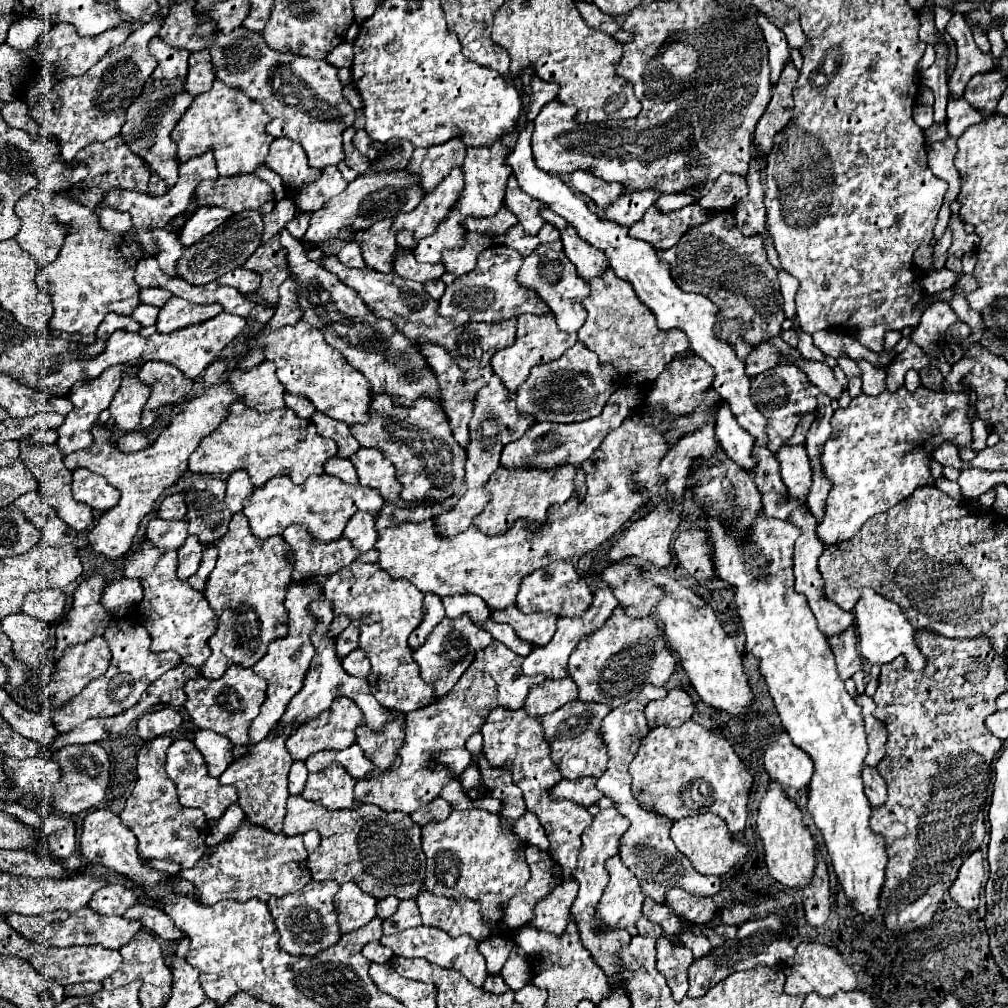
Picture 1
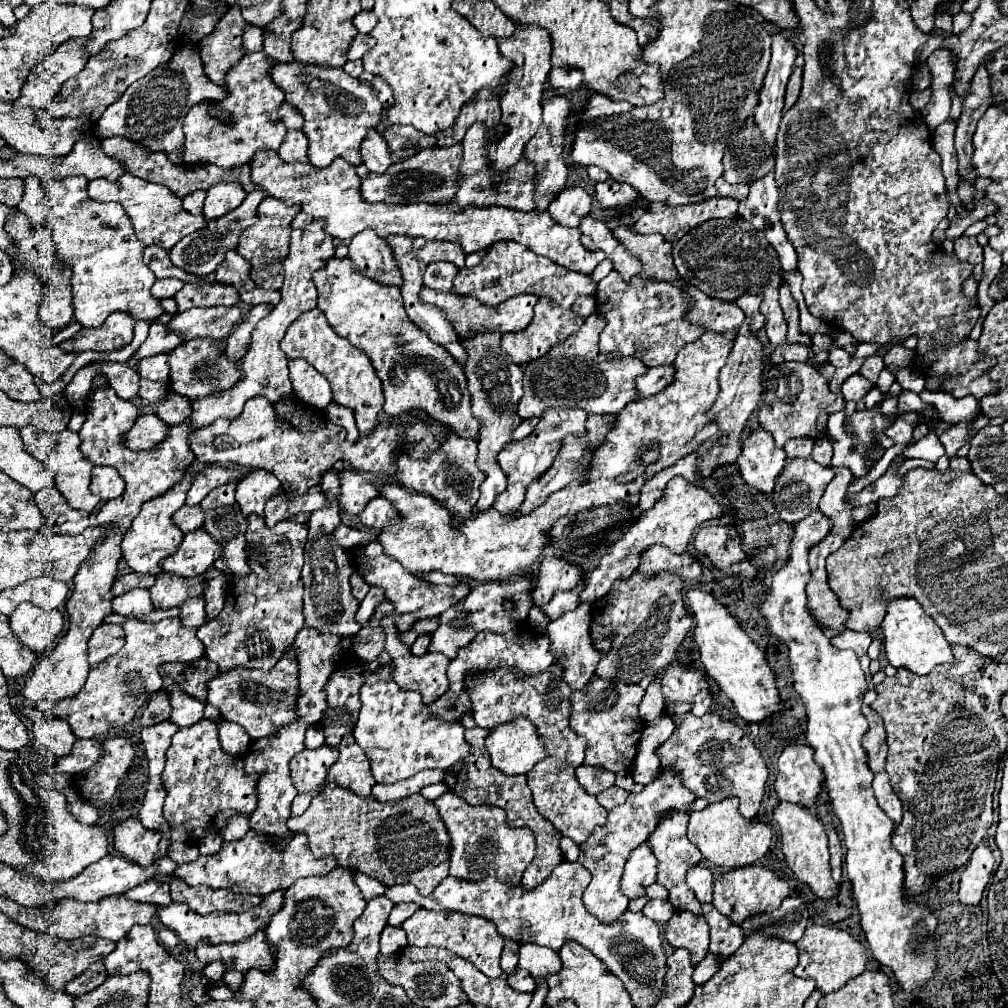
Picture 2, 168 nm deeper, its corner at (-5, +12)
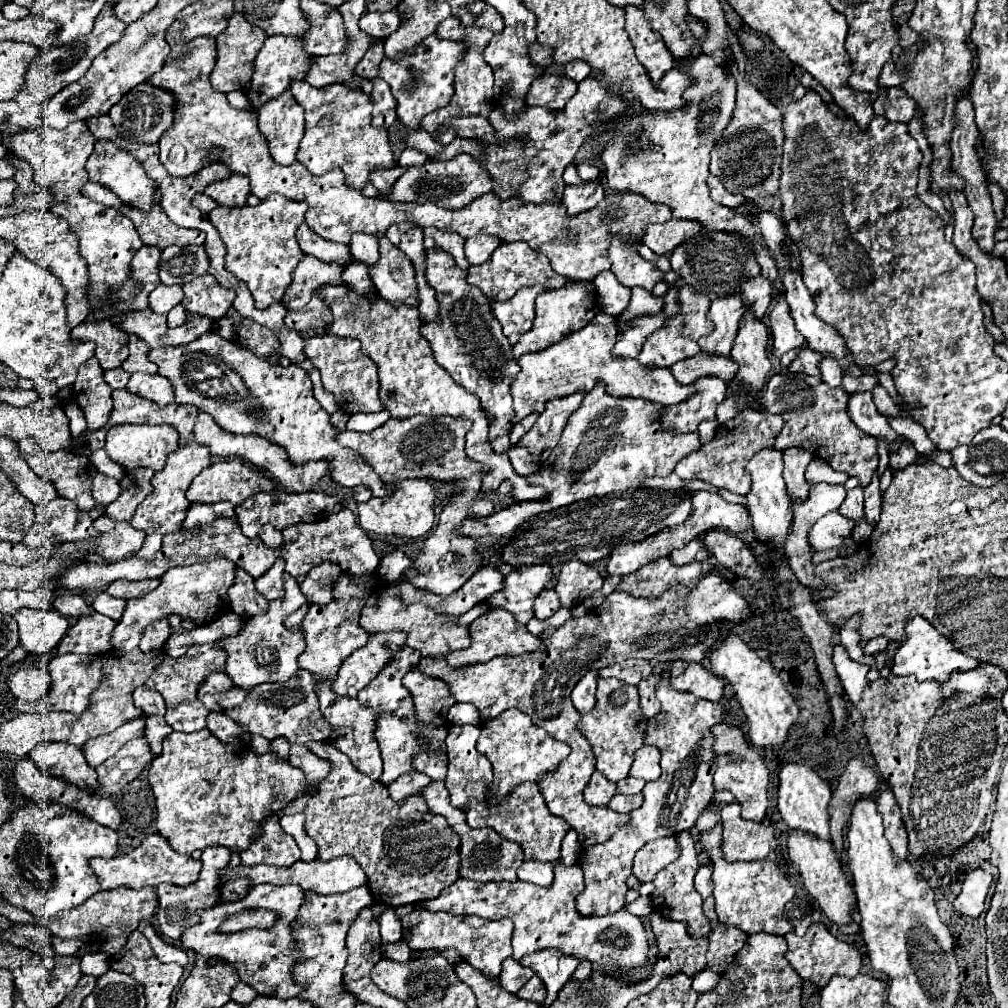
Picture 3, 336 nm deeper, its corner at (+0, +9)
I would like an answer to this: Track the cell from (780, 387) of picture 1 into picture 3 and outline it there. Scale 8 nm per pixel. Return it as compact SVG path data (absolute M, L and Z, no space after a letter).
M784 373L776 377L776 387L770 391L770 383L768 383L768 391L766 395L762 395L760 403L766 411L780 415L784 419L784 427L780 431L780 435L774 441L774 449L788 449L788 447L802 447L806 451L810 451L812 455L824 459L828 465L832 465L832 469L836 471L846 471L848 475L856 475L860 477L860 485L866 487L872 479L874 469L878 467L878 453L876 453L876 439L872 435L866 435L864 431L860 431L852 419L846 415L849 393L841 387L830 387L824 381L820 381L818 377L812 375L804 375L804 373Z

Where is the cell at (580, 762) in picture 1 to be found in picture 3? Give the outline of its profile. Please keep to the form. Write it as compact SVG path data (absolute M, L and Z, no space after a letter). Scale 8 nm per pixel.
M598 679L596 705L592 711L582 715L578 721L578 731L588 739L596 757L596 771L600 771L608 781L618 783L630 771L634 749L644 743L646 735L646 717L640 711L638 689L626 685L618 679Z

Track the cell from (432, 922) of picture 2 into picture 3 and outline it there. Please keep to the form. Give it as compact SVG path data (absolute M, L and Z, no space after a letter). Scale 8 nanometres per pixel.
M414 909L406 917L402 917L404 941L412 951L424 949L456 949L464 961L468 961L474 969L478 969L486 977L498 977L500 965L510 957L510 937L512 937L512 921L498 919L488 921L474 915L452 915L452 913L432 913L426 909Z

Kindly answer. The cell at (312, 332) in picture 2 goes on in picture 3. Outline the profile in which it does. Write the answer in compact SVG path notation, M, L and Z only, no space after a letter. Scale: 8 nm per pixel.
M316 333L310 337L304 337L304 355L312 361L314 367L320 369L324 389L330 391L336 397L336 403L342 411L354 415L354 413L376 413L382 411L382 403L378 399L378 373L374 361L366 357L360 351L360 345L356 339L342 339L330 333Z

